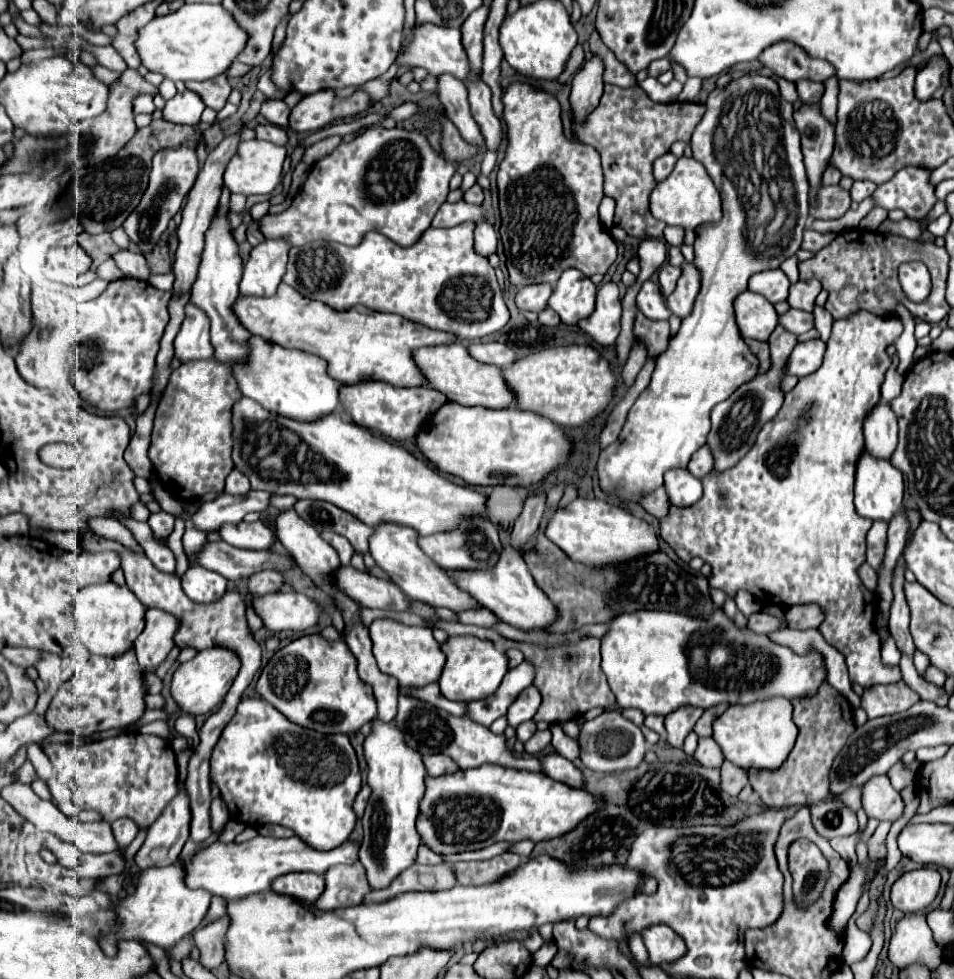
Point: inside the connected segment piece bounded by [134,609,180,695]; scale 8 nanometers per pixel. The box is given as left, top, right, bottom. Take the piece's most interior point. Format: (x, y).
(152, 645)

